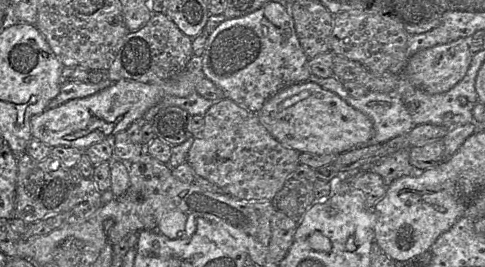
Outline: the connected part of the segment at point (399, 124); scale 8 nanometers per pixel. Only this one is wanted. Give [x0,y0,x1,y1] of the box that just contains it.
[308,74,415,144]

